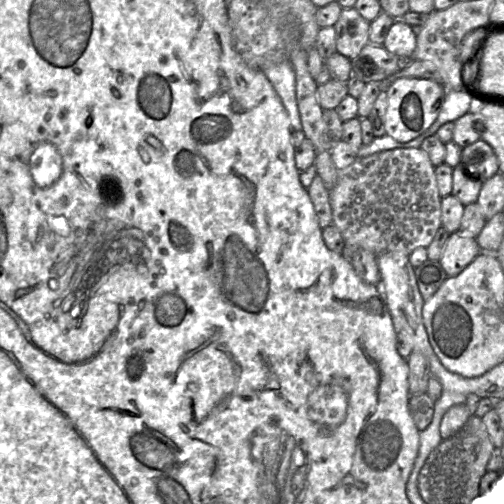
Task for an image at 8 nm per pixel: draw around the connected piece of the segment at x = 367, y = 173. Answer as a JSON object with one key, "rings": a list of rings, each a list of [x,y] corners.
{"rings":[[[411,148],[386,150],[364,158],[357,157],[351,165],[338,170],[336,185],[330,191],[330,205],[333,218],[332,225],[340,231],[344,243],[359,246],[376,256],[389,251],[401,252],[409,255],[417,248],[427,248],[433,241],[438,230],[442,227],[441,201],[442,198],[439,194],[435,175],[435,166],[432,164],[428,154],[423,149]]]}

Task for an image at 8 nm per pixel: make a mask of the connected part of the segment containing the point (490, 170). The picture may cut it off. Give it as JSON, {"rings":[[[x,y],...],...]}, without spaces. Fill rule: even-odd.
{"rings":[[[482,139],[462,149],[461,165],[470,178],[478,178],[483,182],[499,173],[499,163],[494,151]]]}

